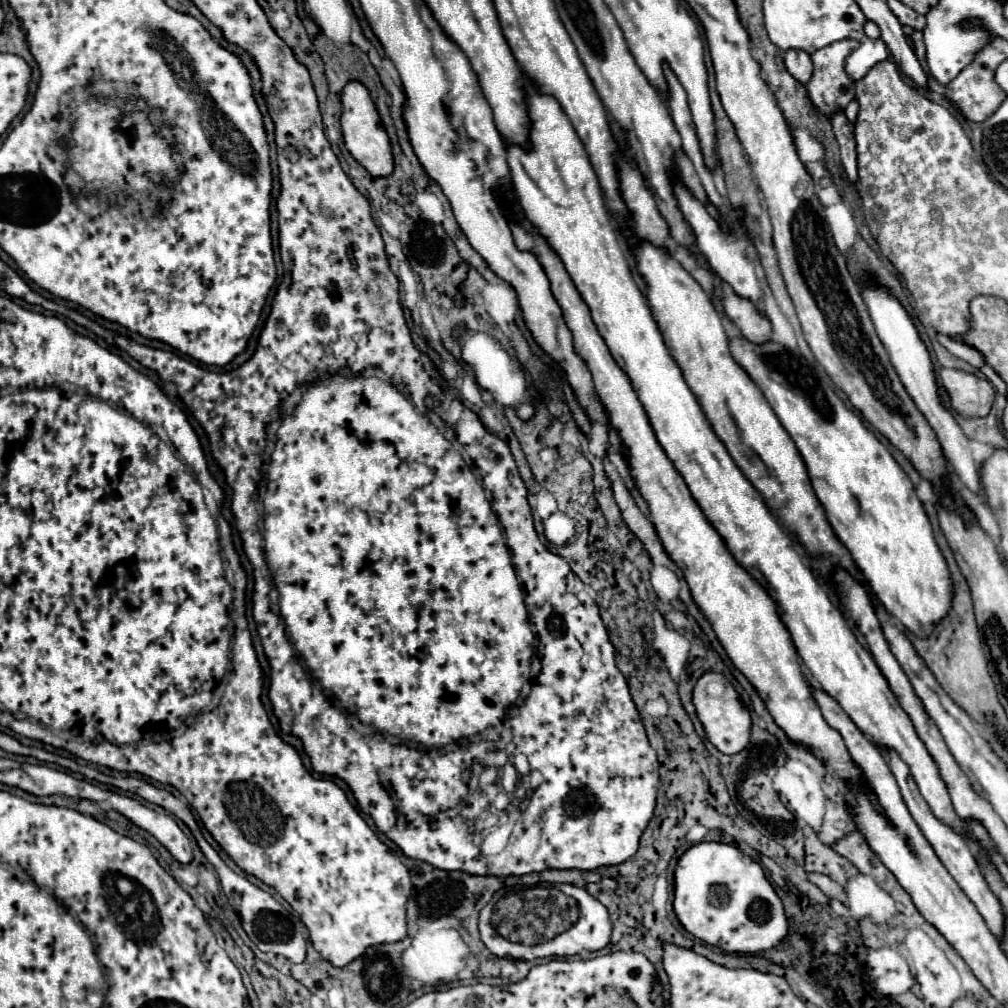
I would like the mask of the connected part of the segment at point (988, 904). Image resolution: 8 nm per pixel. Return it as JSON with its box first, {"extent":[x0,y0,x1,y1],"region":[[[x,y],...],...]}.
{"extent":[887,750,1005,940],"region":[[[893,750],[887,752],[887,762],[889,762],[891,770],[893,770],[893,776],[895,776],[899,788],[901,788],[903,800],[905,800],[905,804],[907,804],[907,808],[909,808],[913,820],[917,822],[917,826],[921,828],[921,832],[925,834],[925,838],[927,838],[929,844],[933,846],[937,858],[943,862],[943,866],[945,866],[947,872],[955,878],[955,882],[957,882],[959,888],[967,894],[967,898],[975,904],[975,908],[977,908],[979,914],[983,916],[983,920],[985,920],[987,928],[991,930],[991,934],[995,934],[995,936],[1001,940],[1001,938],[1003,938],[1003,932],[1005,932],[1005,914],[1003,914],[1003,906],[1001,906],[999,898],[991,892],[991,888],[987,886],[987,880],[985,880],[985,876],[983,876],[983,872],[981,872],[981,866],[979,866],[977,858],[973,856],[973,852],[971,852],[971,848],[969,848],[969,842],[963,840],[963,836],[955,834],[947,824],[943,824],[941,820],[937,820],[937,818],[931,814],[927,802],[925,802],[923,796],[919,794],[919,788],[917,788],[915,780],[911,778],[911,772],[909,772],[907,764],[905,764]]]}

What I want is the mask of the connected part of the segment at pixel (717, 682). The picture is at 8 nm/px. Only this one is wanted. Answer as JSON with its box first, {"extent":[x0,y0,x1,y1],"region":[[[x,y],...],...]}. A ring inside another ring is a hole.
{"extent":[693,672,751,754],"region":[[[705,672],[693,690],[693,704],[697,708],[697,716],[707,732],[707,738],[711,744],[721,750],[723,754],[737,754],[749,744],[751,734],[751,714],[743,708],[739,702],[737,690],[731,686],[731,682],[717,672]]]}

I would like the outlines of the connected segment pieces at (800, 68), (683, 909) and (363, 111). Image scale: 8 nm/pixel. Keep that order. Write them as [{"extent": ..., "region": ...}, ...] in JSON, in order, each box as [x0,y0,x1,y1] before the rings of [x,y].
[{"extent":[785,50,813,84],"region":[[[787,50],[785,52],[785,66],[789,70],[789,74],[799,80],[801,84],[807,84],[811,74],[813,74],[813,64],[811,64],[811,56],[803,50]]]},{"extent":[673,842,789,954],"region":[[[701,842],[679,858],[673,908],[689,934],[709,946],[723,948],[723,952],[755,954],[769,950],[777,946],[789,930],[783,902],[767,880],[763,866],[745,856],[739,848],[723,842]]]},{"extent":[341,82,395,176],"region":[[[349,82],[341,94],[341,104],[343,104],[341,130],[343,130],[347,150],[371,176],[389,176],[395,166],[393,152],[391,152],[391,140],[381,124],[377,106],[373,104],[367,88],[361,82]]]}]

